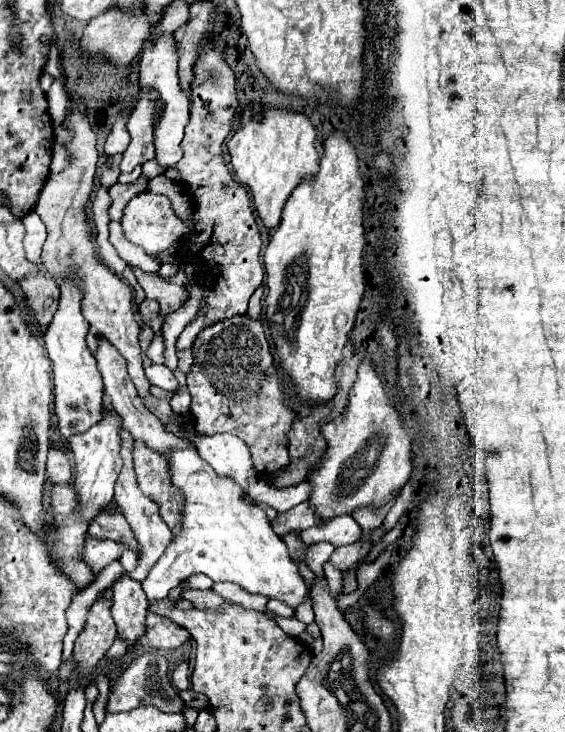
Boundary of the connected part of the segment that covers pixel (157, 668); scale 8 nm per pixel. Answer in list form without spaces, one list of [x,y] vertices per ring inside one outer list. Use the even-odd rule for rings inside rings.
[[[142,652],[138,658],[134,658],[126,670],[122,672],[122,676],[118,678],[116,686],[112,688],[110,696],[108,696],[108,710],[110,712],[122,712],[126,708],[136,708],[140,704],[152,704],[156,708],[162,708],[164,712],[184,712],[186,704],[182,702],[182,698],[178,696],[178,692],[174,690],[170,678],[168,678],[168,660],[166,656],[158,654],[158,652]]]

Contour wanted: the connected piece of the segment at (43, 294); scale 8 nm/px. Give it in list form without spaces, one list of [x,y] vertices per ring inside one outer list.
[[[40,260],[34,264],[34,272],[28,274],[20,286],[26,294],[28,304],[34,308],[32,320],[38,322],[42,328],[46,328],[58,308],[58,298],[60,298],[54,274]]]

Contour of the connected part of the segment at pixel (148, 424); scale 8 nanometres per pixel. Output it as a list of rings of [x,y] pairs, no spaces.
[[[96,336],[96,342],[98,342],[98,350],[96,350],[96,362],[98,362],[98,370],[102,374],[102,380],[104,380],[104,394],[110,398],[114,410],[118,410],[118,414],[122,416],[122,426],[126,430],[130,430],[130,434],[136,438],[136,440],[142,440],[152,452],[160,454],[164,460],[170,460],[170,452],[176,452],[176,450],[182,450],[182,448],[192,448],[194,444],[190,440],[182,440],[178,436],[174,436],[172,432],[168,432],[164,428],[164,424],[150,412],[144,408],[128,372],[126,372],[126,360],[120,356],[120,352],[110,344],[110,340],[106,336]]]

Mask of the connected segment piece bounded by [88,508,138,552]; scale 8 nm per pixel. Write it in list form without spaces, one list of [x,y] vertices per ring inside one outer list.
[[[106,508],[96,514],[96,518],[90,522],[88,534],[94,538],[112,538],[112,540],[124,540],[124,544],[130,544],[130,550],[138,550],[134,544],[134,534],[130,532],[130,526],[122,512],[108,512]]]

